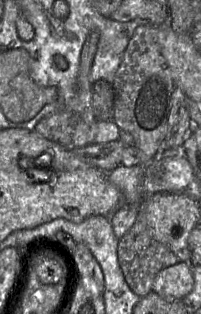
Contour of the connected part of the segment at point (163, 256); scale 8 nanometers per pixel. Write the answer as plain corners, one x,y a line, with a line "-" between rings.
144,199
132,227
119,239
118,262
130,289
140,297
152,291
156,275
164,268
175,265
180,260
165,244
155,240
149,233
144,211

